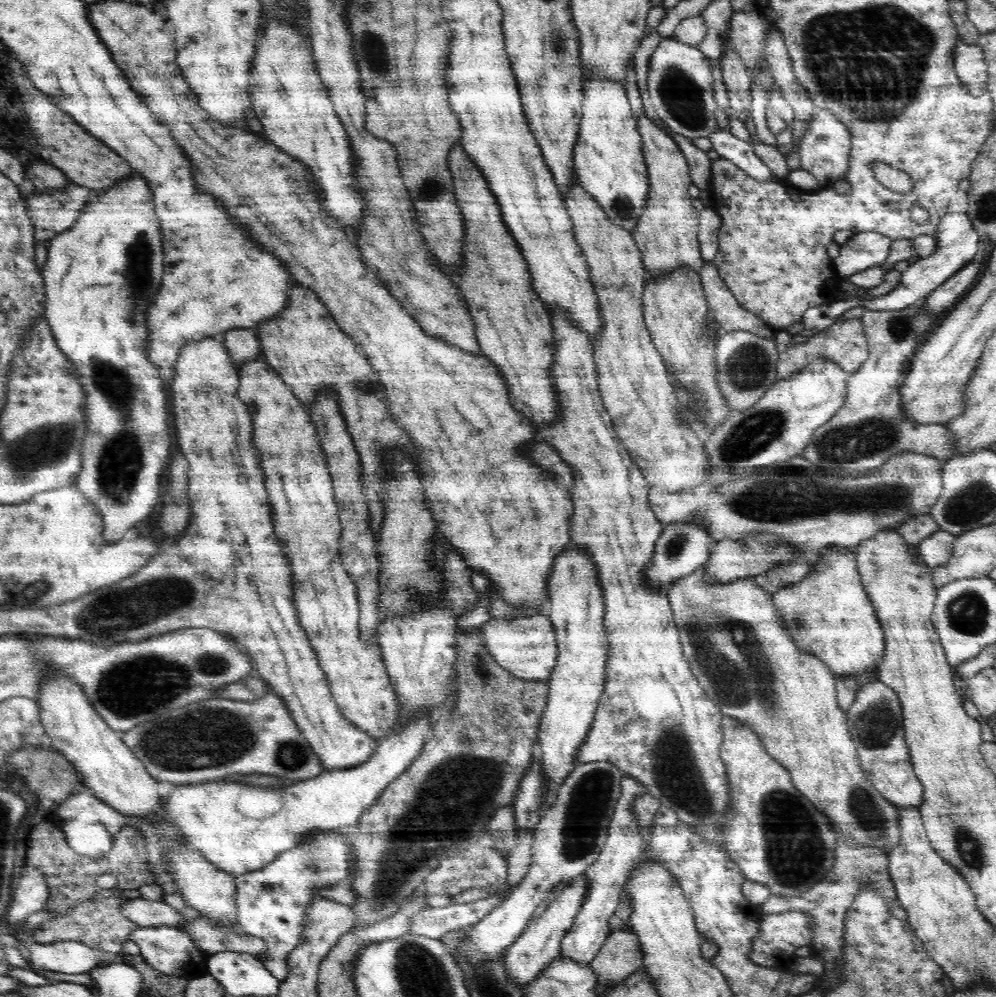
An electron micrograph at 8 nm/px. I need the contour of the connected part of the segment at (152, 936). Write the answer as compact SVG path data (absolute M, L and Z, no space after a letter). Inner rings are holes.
M141 927L130 934L130 940L140 947L144 962L164 974L184 977L187 981L210 974L206 966L207 960L212 958L213 954L198 948L187 928Z

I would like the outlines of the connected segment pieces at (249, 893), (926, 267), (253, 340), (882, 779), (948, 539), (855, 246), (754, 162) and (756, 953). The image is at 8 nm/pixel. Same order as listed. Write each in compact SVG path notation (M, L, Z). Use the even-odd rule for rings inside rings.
M314 830L306 844L282 852L270 864L266 864L260 870L235 876L235 903L239 928L242 928L248 934L259 936L266 942L268 948L266 948L266 958L263 963L278 980L284 980L287 975L287 955L296 948L299 940L303 939L301 934L303 933L307 904L311 903L312 899L321 897L317 894L317 888L337 885L343 883L346 879L350 880L350 870L352 870L351 847L346 845L339 831Z
M954 213L944 215L936 236L936 252L928 258L921 258L916 263L911 264L906 272L901 274L901 281L898 288L892 290L884 296L862 300L863 308L868 310L902 310L912 306L916 301L925 296L935 288L938 288L950 276L953 276L963 265L969 264L978 254L978 244L980 236L976 233L972 222L966 213Z
M230 329L224 333L223 345L228 349L230 359L237 368L240 368L244 362L264 359L260 339L255 329Z
M874 680L860 688L847 715L848 731L866 778L892 805L902 809L919 809L924 800L924 787L912 768L902 723L902 706L895 690Z
M940 529L918 544L918 553L931 568L948 562L953 553L953 544L957 535Z
M876 231L855 233L839 248L839 254L833 260L833 267L836 270L837 275L846 278L856 274L856 272L862 272L862 270L880 265L882 266L886 262L887 257L894 241L888 236L883 236Z
M716 130L708 136L708 139L712 143L712 149L716 150L721 158L732 161L737 167L748 173L748 176L758 181L774 181L777 179L777 181L785 183L785 179L778 178L756 156L750 143L738 139L730 131Z
M799 910L762 914L758 936L754 939L750 961L766 967L780 964L800 947L811 947L811 916Z

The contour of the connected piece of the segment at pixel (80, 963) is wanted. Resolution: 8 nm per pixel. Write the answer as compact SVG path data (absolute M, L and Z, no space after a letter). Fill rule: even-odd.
M60 940L52 944L33 942L26 948L30 955L27 969L38 967L47 971L82 974L93 973L101 965L114 966L126 962L119 954L100 952L74 940Z

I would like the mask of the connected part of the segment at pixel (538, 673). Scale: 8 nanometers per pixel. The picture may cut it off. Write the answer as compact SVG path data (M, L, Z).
M548 605L542 606L539 615L514 620L491 618L482 625L484 647L502 668L524 681L548 680L554 671L558 656L554 625L550 621Z

